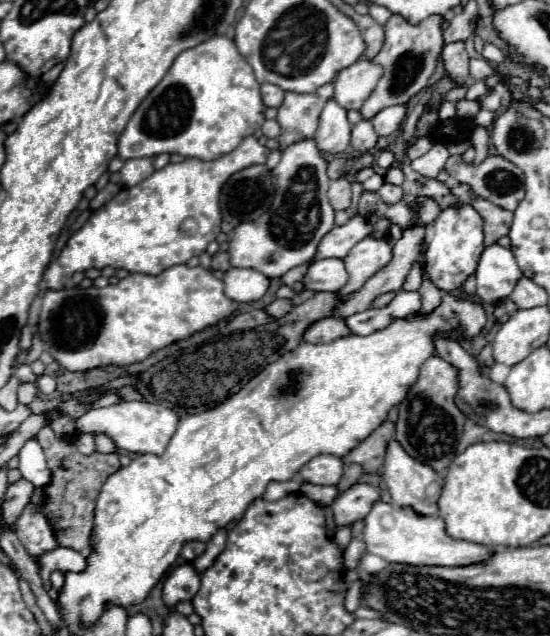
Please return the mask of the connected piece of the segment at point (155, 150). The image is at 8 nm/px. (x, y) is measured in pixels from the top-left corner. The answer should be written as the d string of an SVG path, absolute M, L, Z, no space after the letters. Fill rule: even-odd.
M214 36L196 48L184 50L168 70L168 74L156 84L156 88L142 100L136 112L130 116L124 132L118 136L118 156L122 160L158 156L162 152L182 154L200 160L212 160L230 152L234 144L240 144L246 136L254 134L264 122L264 110L260 98L260 84L254 78L254 72L246 60L242 60L236 44L226 36Z

